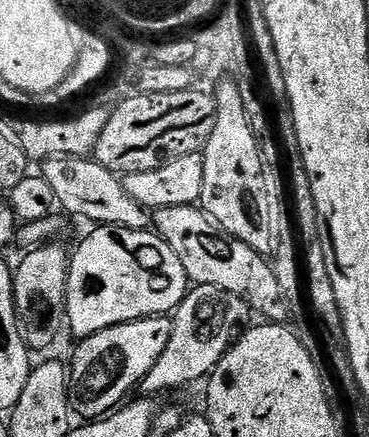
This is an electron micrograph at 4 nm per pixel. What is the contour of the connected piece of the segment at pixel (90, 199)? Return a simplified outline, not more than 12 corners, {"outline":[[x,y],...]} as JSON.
{"outline":[[53,156],[40,175],[62,212],[149,229],[152,216],[93,158]]}

